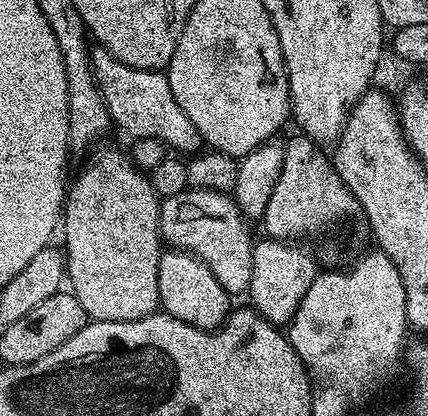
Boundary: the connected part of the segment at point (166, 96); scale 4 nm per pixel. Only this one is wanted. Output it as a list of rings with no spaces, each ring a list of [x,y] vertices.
[[[99,44],[93,45],[90,53],[92,71],[102,92],[102,100],[106,100],[106,108],[115,129],[125,130],[132,140],[162,140],[169,151],[179,152],[184,156],[191,156],[201,149],[202,139],[198,128],[194,128],[194,124],[190,124],[190,116],[186,116],[186,112],[178,108],[178,100],[174,100],[174,92],[170,92],[167,73],[130,68],[130,64],[122,64]]]

